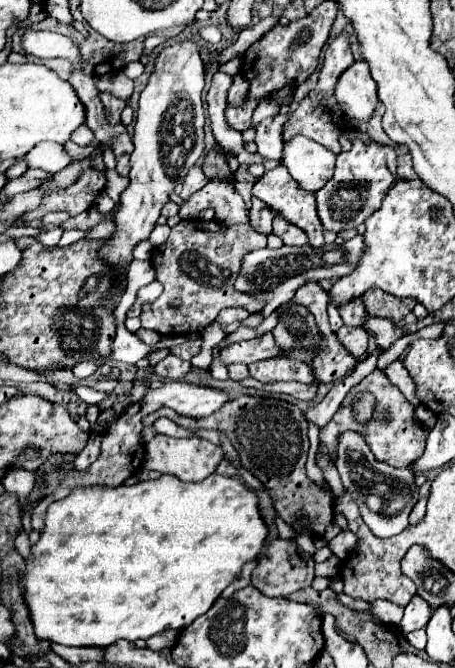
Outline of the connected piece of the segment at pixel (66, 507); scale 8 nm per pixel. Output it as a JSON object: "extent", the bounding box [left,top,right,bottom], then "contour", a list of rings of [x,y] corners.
{"extent":[19,473,267,649],"contour":[[[215,473],[199,483],[185,483],[173,475],[161,475],[155,481],[139,481],[135,485],[83,487],[83,489],[75,489],[69,497],[49,505],[45,513],[45,527],[41,531],[41,539],[35,545],[31,545],[31,553],[25,559],[27,573],[23,573],[23,577],[19,579],[19,587],[23,593],[23,601],[29,609],[29,617],[31,617],[37,639],[71,645],[71,647],[103,649],[103,647],[113,645],[119,639],[127,639],[127,641],[149,639],[151,635],[157,635],[161,631],[167,631],[167,629],[181,631],[187,625],[191,625],[199,615],[207,613],[207,609],[223,593],[223,589],[239,577],[241,567],[259,555],[259,551],[263,549],[265,537],[267,537],[267,525],[263,523],[259,515],[257,497],[243,481],[235,477],[223,477]]]}

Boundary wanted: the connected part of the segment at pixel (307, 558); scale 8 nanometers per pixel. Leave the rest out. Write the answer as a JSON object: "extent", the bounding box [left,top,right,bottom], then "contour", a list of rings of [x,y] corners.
{"extent":[251,539,315,597],"contour":[[[275,539],[269,543],[269,547],[259,555],[257,567],[251,573],[251,585],[259,589],[267,597],[287,597],[289,593],[295,593],[299,589],[311,587],[311,581],[315,577],[313,573],[313,555],[305,553],[297,547],[295,541],[287,539]]]}

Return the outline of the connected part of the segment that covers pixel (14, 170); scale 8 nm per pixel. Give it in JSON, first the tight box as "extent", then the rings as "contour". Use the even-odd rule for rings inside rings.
{"extent":[5,157,27,179],"contour":[[[21,157],[21,159],[17,159],[17,161],[5,171],[5,177],[7,177],[7,179],[15,179],[15,177],[23,175],[25,171],[27,171],[27,161]]]}

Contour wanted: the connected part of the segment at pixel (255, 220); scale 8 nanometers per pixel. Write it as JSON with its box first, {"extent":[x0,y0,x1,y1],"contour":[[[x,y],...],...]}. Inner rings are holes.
{"extent":[249,197,271,235],"contour":[[[253,197],[253,205],[249,209],[249,225],[263,235],[271,235],[271,209],[267,209],[267,205],[263,205],[261,201],[255,201]]]}

